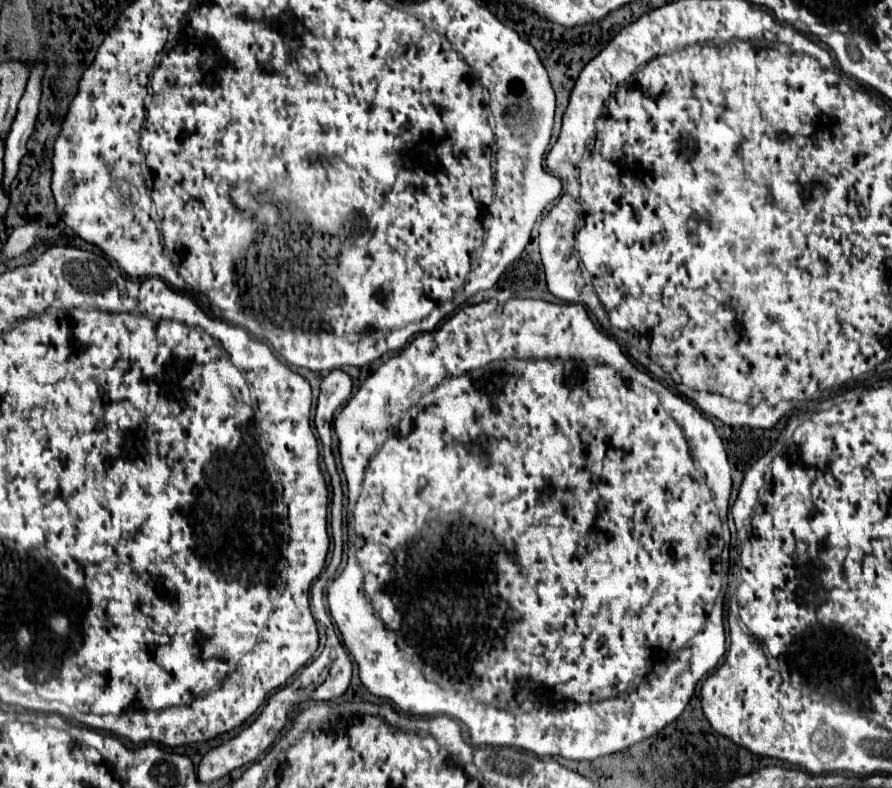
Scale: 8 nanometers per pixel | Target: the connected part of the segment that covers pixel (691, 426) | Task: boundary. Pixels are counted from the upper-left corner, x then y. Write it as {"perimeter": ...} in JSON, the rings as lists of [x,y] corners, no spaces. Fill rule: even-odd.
{"perimeter":[[[511,298],[505,305],[499,305],[495,299],[489,299],[489,301],[483,301],[483,303],[477,303],[477,305],[465,305],[459,313],[455,313],[451,319],[447,319],[441,327],[437,327],[435,331],[429,331],[429,333],[421,333],[421,335],[417,335],[401,353],[397,353],[395,357],[391,357],[387,363],[383,363],[369,379],[365,379],[365,383],[359,387],[359,391],[353,395],[353,399],[341,409],[341,413],[335,417],[335,423],[333,423],[333,427],[335,427],[335,433],[337,433],[337,441],[339,441],[339,457],[341,457],[341,467],[343,467],[343,473],[345,473],[345,479],[347,479],[347,499],[349,499],[349,505],[353,505],[355,503],[355,507],[351,509],[351,519],[353,519],[353,535],[355,537],[351,537],[351,545],[349,545],[349,561],[347,561],[347,565],[345,565],[345,569],[331,581],[331,585],[329,585],[329,611],[331,611],[331,621],[339,627],[339,631],[341,631],[341,637],[343,637],[343,643],[345,643],[345,647],[349,649],[349,653],[351,653],[351,657],[355,659],[355,663],[357,663],[357,667],[359,667],[359,677],[361,677],[361,683],[375,695],[375,697],[381,697],[381,699],[387,699],[387,701],[391,701],[396,709],[399,709],[400,712],[425,718],[425,719],[433,719],[433,717],[447,717],[447,719],[451,719],[451,721],[455,721],[459,728],[467,728],[467,732],[471,737],[471,744],[476,747],[482,746],[496,746],[496,747],[517,747],[517,749],[525,749],[525,751],[531,751],[531,753],[535,753],[535,755],[539,755],[539,757],[553,757],[553,755],[559,755],[559,757],[565,757],[565,759],[575,759],[575,761],[591,761],[591,759],[597,759],[597,757],[603,757],[603,755],[611,755],[611,753],[619,753],[619,751],[625,751],[625,749],[629,749],[629,747],[633,747],[635,743],[639,743],[639,741],[643,741],[643,739],[647,739],[647,737],[651,737],[651,735],[655,735],[655,733],[659,733],[665,725],[669,725],[669,723],[673,723],[681,713],[683,713],[683,709],[687,707],[687,703],[689,703],[689,699],[693,697],[693,693],[695,693],[695,687],[697,687],[697,681],[703,677],[703,675],[707,675],[711,669],[715,669],[715,665],[717,665],[717,661],[723,657],[723,653],[726,652],[726,636],[725,636],[725,627],[724,627],[724,594],[725,588],[728,583],[728,571],[729,571],[729,553],[730,553],[730,531],[727,521],[727,514],[729,510],[729,499],[731,493],[731,469],[729,469],[729,461],[727,461],[727,453],[725,453],[725,447],[723,447],[723,441],[721,441],[721,437],[717,435],[717,431],[715,431],[715,425],[713,425],[713,421],[709,419],[709,417],[705,417],[703,413],[699,413],[699,409],[695,409],[693,405],[683,397],[675,394],[672,392],[668,387],[663,385],[658,380],[653,379],[649,375],[645,375],[645,373],[641,373],[641,371],[637,371],[633,365],[631,365],[631,361],[623,355],[623,351],[621,351],[621,347],[619,347],[619,343],[615,341],[615,339],[611,339],[611,337],[607,337],[605,333],[601,333],[599,329],[595,329],[595,325],[593,325],[593,321],[589,319],[589,315],[587,315],[587,311],[585,311],[585,307],[583,305],[579,305],[579,303],[550,303],[543,299],[532,299],[532,298]],[[557,357],[557,361],[525,361],[525,359],[555,359]],[[489,425],[491,425],[491,429],[493,431],[497,431],[497,427],[499,429],[503,429],[501,425],[511,425],[511,430],[518,430],[518,433],[477,433],[477,437],[475,437],[475,431],[489,431]],[[471,437],[475,437],[475,443],[473,443],[473,449],[468,451],[465,446],[463,445],[463,441],[469,441]],[[411,565],[417,565],[415,569],[419,569],[419,575],[425,575],[425,581],[419,581],[419,587],[415,587],[415,589],[421,589],[423,593],[421,593],[421,601],[423,601],[423,605],[421,605],[421,601],[419,601],[419,595],[417,593],[411,593],[411,581],[407,579],[407,573],[413,573],[413,567]],[[491,573],[493,573],[493,577],[495,577],[495,585],[497,585],[497,597],[499,597],[499,601],[503,603],[503,611],[499,611],[501,607],[497,605],[497,607],[491,607]],[[435,611],[435,615],[439,617],[439,621],[441,623],[445,623],[445,625],[441,625],[441,627],[455,627],[451,633],[457,633],[457,637],[459,637],[459,641],[457,641],[457,647],[461,647],[461,639],[463,639],[463,633],[473,633],[469,639],[467,639],[467,643],[469,645],[463,645],[465,647],[465,655],[463,655],[463,659],[461,661],[453,661],[455,663],[455,669],[449,669],[449,673],[441,673],[441,669],[436,669],[432,665],[428,665],[425,661],[429,659],[429,661],[435,661],[435,657],[431,657],[431,651],[429,651],[429,647],[435,647],[437,643],[429,643],[431,639],[427,637],[427,641],[425,641],[425,631],[423,631],[423,613],[433,613]],[[409,619],[413,621],[413,619],[419,619],[421,623],[417,623],[417,625],[421,625],[421,627],[413,627],[415,631],[413,631],[413,637],[409,635],[411,631],[409,631]]]}

